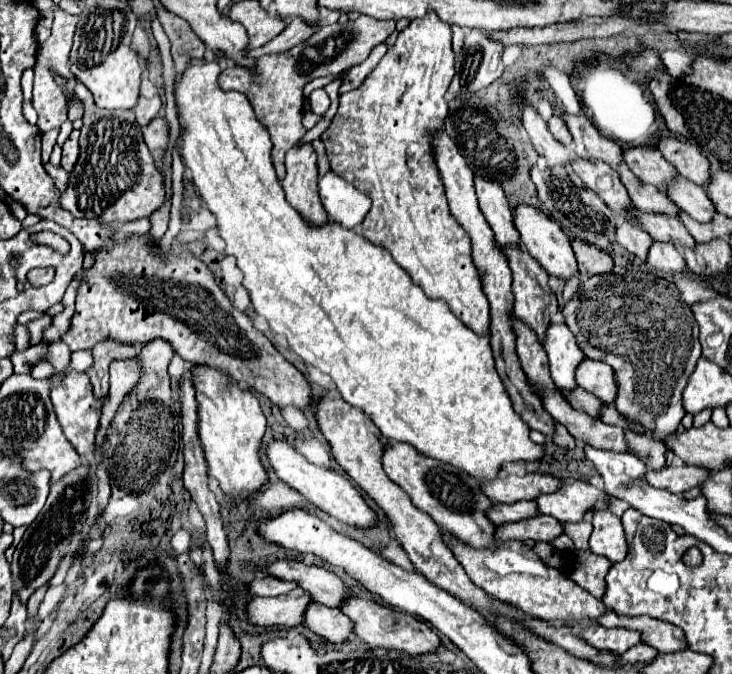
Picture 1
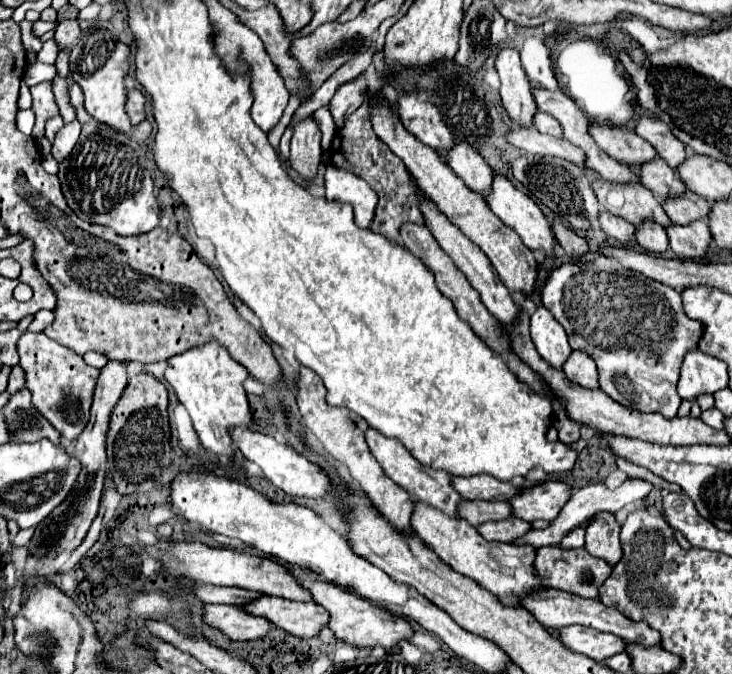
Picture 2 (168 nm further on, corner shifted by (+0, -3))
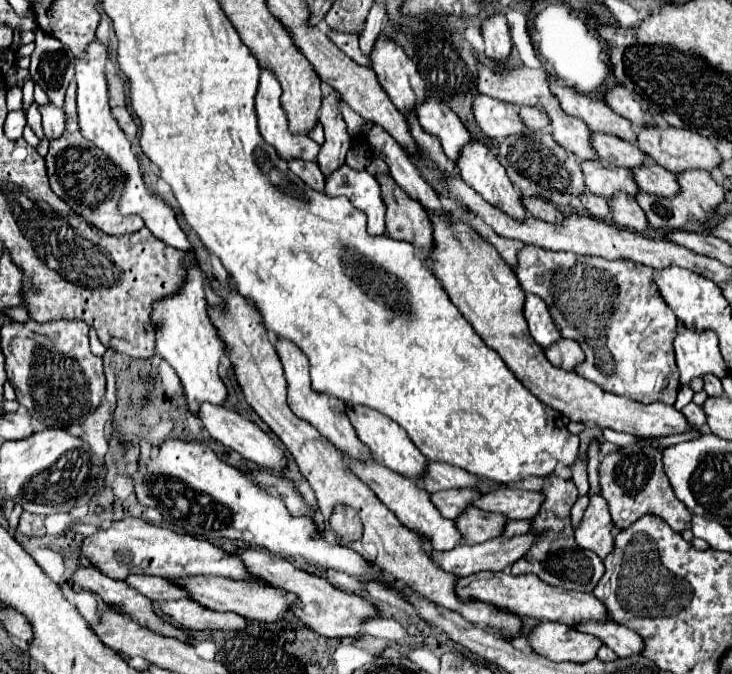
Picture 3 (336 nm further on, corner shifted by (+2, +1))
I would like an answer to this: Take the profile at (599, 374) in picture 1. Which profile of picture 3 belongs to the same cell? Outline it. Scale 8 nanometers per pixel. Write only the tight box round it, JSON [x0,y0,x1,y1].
[544,337,584,369]

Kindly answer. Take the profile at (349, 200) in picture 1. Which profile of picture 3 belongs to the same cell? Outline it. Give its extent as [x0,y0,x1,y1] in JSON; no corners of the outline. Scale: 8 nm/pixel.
[326,165,386,235]

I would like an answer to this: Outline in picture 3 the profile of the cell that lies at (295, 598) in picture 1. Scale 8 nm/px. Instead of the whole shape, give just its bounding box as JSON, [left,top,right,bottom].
[160,599,246,631]

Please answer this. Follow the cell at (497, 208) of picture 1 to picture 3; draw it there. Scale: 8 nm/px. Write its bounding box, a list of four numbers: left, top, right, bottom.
[416,91,470,161]

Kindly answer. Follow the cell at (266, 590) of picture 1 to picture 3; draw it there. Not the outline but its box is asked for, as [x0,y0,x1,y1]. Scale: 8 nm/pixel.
[126,575,188,601]

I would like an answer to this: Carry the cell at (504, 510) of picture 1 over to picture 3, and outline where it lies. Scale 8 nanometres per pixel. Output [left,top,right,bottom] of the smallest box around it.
[430,489,476,519]

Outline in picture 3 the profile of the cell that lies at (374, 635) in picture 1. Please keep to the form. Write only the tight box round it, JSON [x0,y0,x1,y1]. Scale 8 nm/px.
[232,549,378,639]

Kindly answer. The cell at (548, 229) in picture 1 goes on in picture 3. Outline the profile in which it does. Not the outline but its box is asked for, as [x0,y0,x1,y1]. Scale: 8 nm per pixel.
[456,139,526,217]

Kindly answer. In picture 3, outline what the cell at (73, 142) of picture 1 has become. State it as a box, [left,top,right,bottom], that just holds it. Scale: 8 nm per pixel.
[38,105,64,139]

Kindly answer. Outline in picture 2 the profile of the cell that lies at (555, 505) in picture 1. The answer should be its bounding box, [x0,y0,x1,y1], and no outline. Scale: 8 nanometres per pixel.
[510,481,572,523]

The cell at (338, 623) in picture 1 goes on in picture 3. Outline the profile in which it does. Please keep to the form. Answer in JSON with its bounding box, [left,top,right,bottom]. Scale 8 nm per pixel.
[170,577,292,623]

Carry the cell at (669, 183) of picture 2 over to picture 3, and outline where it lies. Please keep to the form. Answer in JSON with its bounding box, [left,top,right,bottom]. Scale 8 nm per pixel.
[592,133,646,169]

